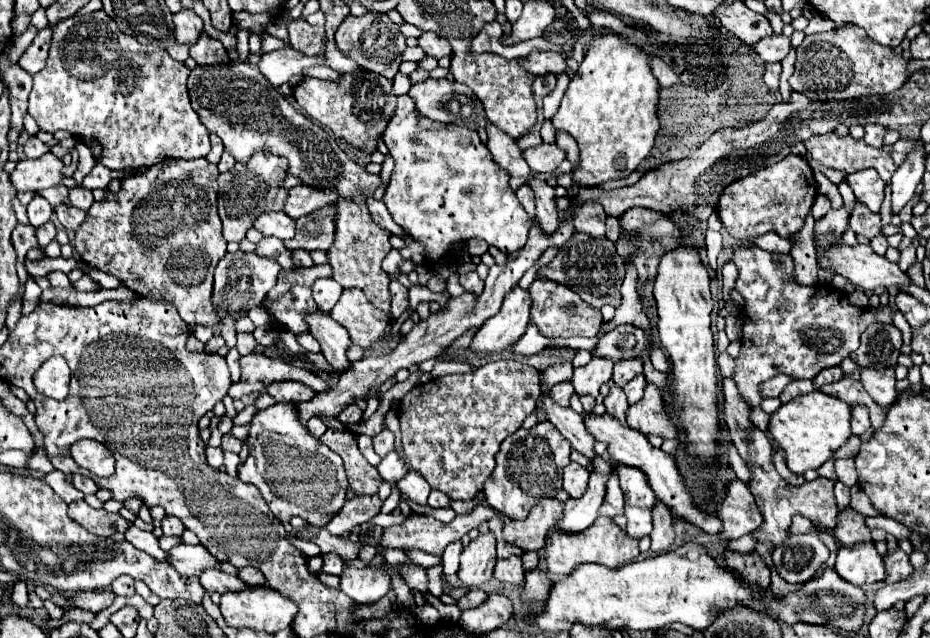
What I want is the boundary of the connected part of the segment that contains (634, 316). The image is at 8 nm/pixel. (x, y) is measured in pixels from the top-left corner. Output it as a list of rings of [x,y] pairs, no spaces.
[[[628,260],[628,268],[626,268],[626,278],[624,278],[624,284],[622,284],[622,304],[620,308],[616,310],[616,316],[612,322],[606,324],[606,330],[600,332],[600,336],[604,336],[608,330],[612,330],[614,326],[618,324],[636,324],[640,328],[647,332],[647,335],[651,337],[652,326],[650,320],[644,316],[642,312],[642,304],[638,300],[638,294],[636,294],[636,284],[638,284],[638,272],[634,268],[634,264]]]

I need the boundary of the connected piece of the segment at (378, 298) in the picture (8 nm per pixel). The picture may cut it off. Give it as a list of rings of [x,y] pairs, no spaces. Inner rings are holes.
[[[338,200],[338,228],[336,228],[336,242],[328,250],[328,258],[332,264],[332,278],[342,286],[350,288],[356,286],[360,288],[368,300],[380,308],[380,310],[390,310],[390,290],[388,290],[388,274],[380,268],[380,262],[384,256],[392,250],[388,238],[390,232],[384,228],[378,228],[366,208],[362,208],[362,200]]]

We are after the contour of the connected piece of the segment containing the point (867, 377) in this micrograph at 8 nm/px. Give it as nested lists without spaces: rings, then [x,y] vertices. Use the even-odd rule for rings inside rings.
[[[864,368],[860,372],[860,382],[864,384],[866,392],[872,396],[872,400],[884,408],[888,408],[896,398],[896,378],[894,368],[886,370],[874,370]]]

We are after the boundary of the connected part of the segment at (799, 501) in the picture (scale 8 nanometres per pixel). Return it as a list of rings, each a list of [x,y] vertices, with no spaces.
[[[724,380],[722,382],[722,394],[724,394],[724,422],[728,426],[728,432],[732,436],[732,442],[738,450],[738,454],[742,456],[742,460],[746,462],[746,466],[752,472],[752,480],[746,482],[748,490],[752,492],[764,522],[762,526],[754,532],[754,536],[758,538],[758,542],[774,542],[774,546],[780,546],[786,538],[788,538],[788,528],[792,522],[794,514],[802,514],[806,518],[810,518],[812,522],[820,522],[822,526],[826,526],[828,530],[832,530],[836,526],[836,498],[834,498],[834,490],[832,490],[832,480],[818,476],[812,482],[804,482],[802,486],[790,486],[786,484],[786,480],[782,480],[782,476],[776,472],[774,464],[772,464],[772,444],[768,440],[768,436],[754,428],[754,424],[750,422],[750,406],[748,402],[742,398],[742,394],[736,388],[734,380]]]

